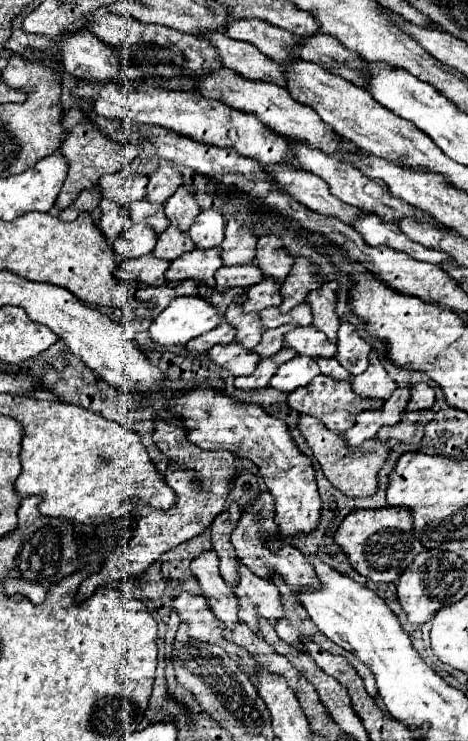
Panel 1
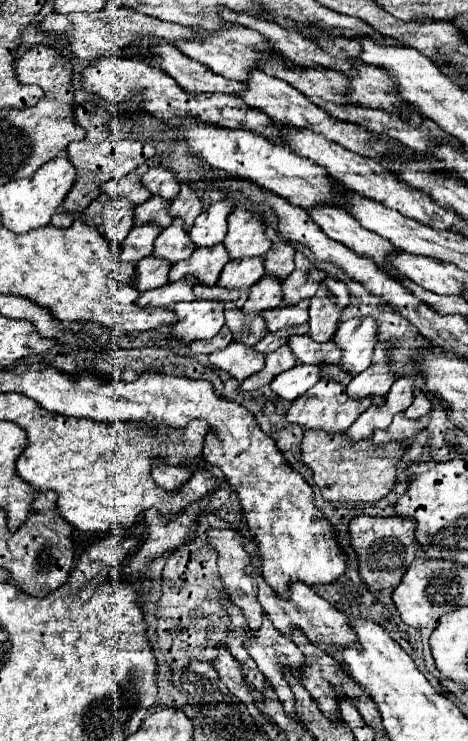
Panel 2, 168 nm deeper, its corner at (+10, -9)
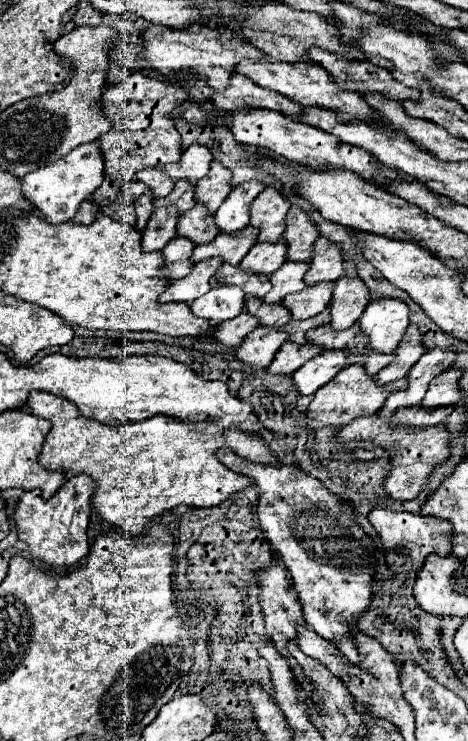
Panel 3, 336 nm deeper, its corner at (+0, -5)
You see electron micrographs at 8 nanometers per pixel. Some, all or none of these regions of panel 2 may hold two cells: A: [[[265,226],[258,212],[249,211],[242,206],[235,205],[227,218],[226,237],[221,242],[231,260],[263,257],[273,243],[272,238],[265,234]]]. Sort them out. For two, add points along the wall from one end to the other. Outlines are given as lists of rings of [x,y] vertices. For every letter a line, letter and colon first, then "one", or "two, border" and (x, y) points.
A: one

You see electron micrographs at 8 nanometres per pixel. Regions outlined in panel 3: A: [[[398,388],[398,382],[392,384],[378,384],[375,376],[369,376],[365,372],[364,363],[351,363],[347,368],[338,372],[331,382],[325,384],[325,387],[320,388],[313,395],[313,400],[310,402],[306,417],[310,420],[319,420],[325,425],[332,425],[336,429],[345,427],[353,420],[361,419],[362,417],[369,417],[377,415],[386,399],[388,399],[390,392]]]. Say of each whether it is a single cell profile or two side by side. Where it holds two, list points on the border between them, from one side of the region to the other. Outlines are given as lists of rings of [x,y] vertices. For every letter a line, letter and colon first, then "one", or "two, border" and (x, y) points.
A: one

